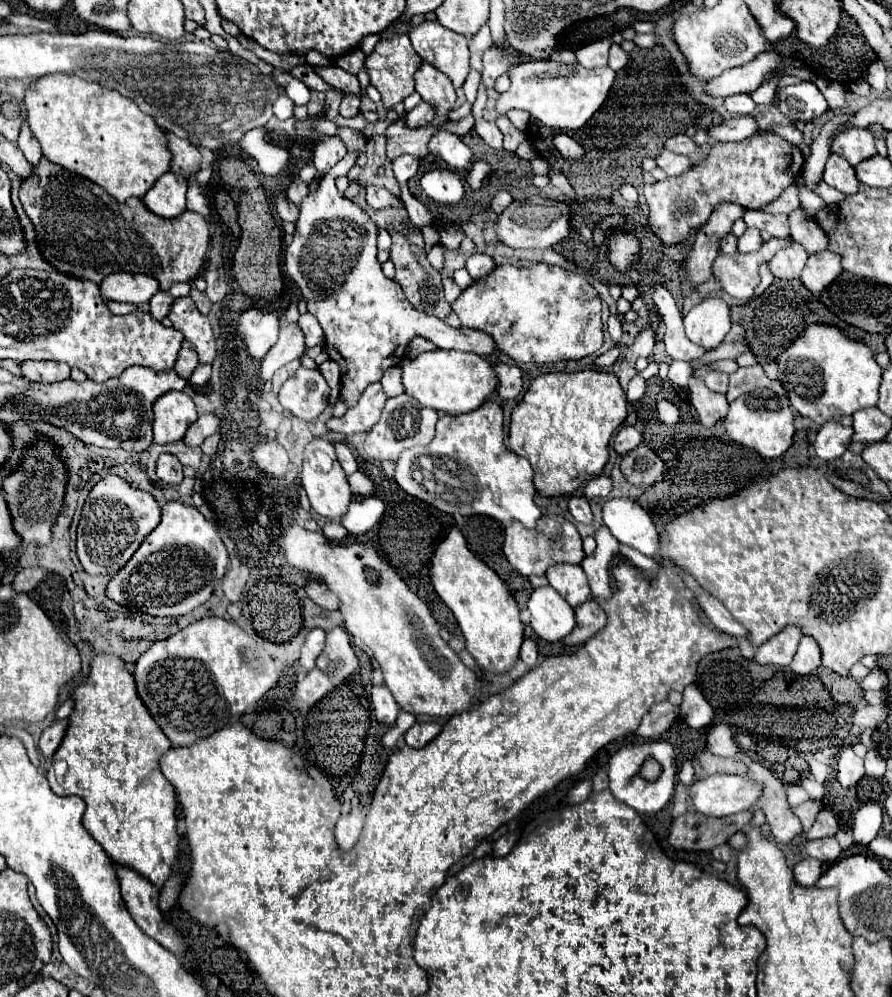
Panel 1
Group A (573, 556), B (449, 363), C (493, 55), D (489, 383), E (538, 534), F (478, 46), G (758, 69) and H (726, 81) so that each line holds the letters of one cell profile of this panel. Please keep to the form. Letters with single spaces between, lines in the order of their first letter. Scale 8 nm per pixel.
A E
B D
C
F
G H

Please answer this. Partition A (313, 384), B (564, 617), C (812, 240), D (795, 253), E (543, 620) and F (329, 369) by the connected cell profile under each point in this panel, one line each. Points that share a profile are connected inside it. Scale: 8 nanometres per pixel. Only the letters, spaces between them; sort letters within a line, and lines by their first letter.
A
B E
C
D
F

